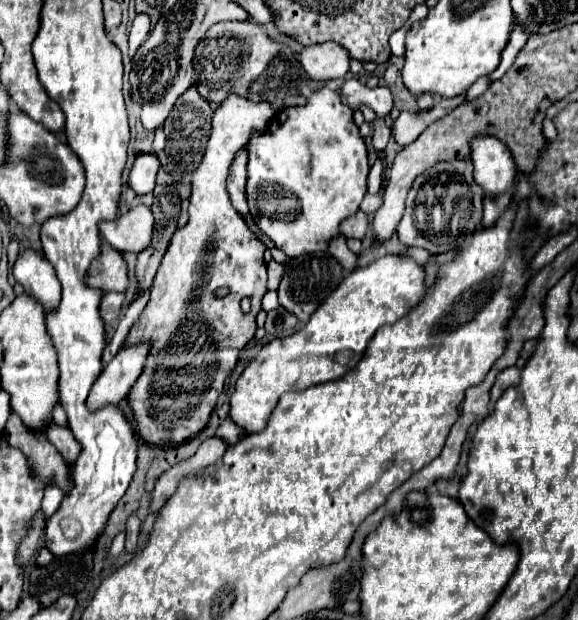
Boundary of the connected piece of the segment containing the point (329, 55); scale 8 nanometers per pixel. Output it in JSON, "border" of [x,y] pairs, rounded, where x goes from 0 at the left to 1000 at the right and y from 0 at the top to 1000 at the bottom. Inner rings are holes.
{"border":[[[581,68],[529,74],[516,87],[516,97],[526,106],[529,119],[550,132],[595,126],[606,116],[606,87]]]}

